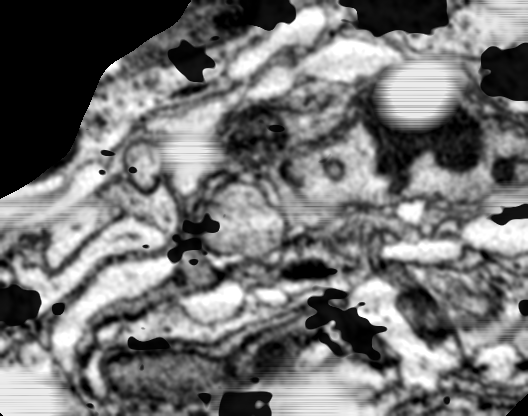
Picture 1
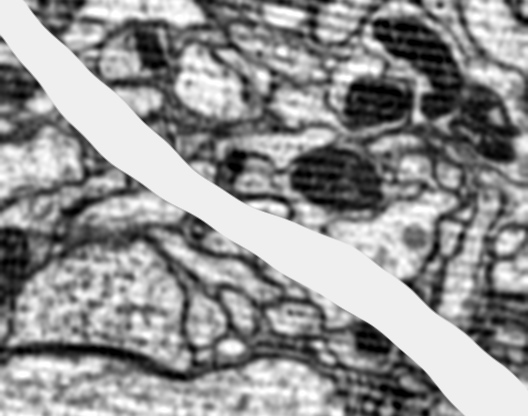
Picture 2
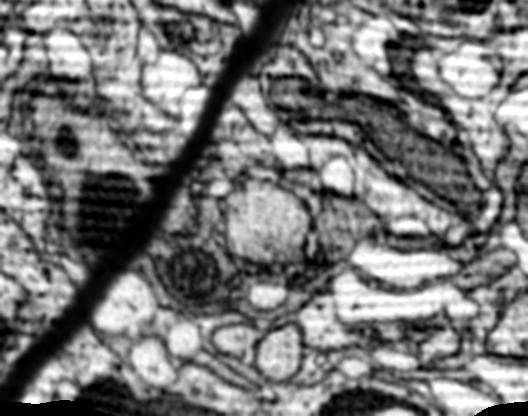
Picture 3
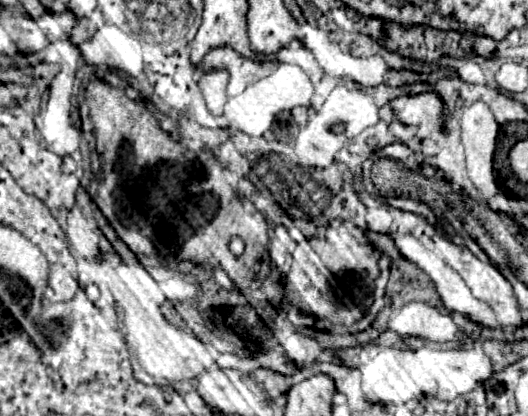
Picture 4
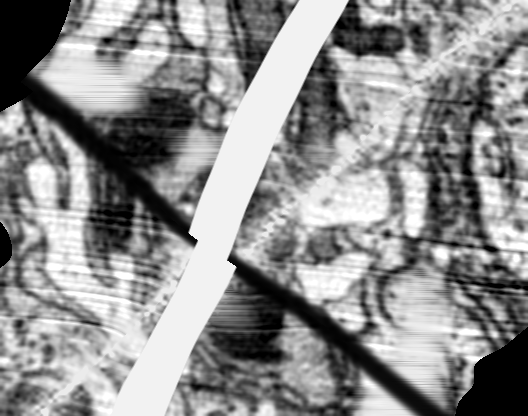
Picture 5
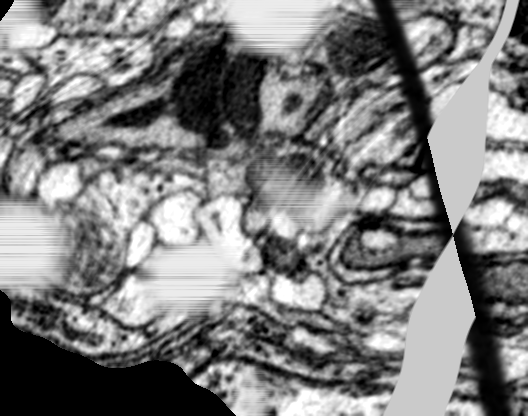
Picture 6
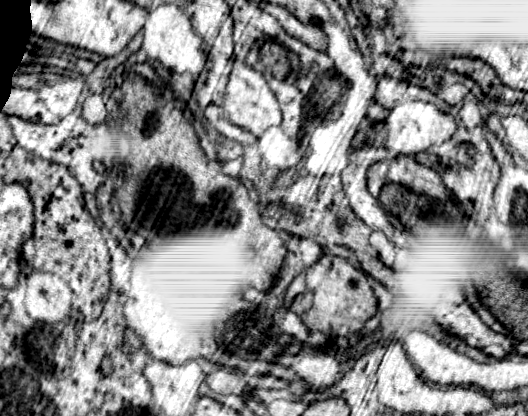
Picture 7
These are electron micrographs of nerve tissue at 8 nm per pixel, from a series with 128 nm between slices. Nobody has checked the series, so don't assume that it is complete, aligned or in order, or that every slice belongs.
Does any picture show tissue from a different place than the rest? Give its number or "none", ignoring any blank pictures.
2

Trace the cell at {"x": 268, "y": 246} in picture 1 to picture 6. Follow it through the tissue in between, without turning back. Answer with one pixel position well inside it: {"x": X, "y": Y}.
{"x": 363, "y": 131}

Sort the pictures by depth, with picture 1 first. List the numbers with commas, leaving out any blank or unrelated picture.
1, 7, 3, 6, 4, 5

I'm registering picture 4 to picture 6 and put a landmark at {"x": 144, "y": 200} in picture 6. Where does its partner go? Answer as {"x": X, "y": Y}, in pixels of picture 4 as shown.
{"x": 187, "y": 76}

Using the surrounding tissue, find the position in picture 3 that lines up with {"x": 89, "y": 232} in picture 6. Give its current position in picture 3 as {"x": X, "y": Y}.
{"x": 99, "y": 44}

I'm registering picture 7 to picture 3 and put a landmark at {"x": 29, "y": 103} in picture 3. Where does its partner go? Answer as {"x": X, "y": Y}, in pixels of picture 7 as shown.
{"x": 124, "y": 86}

